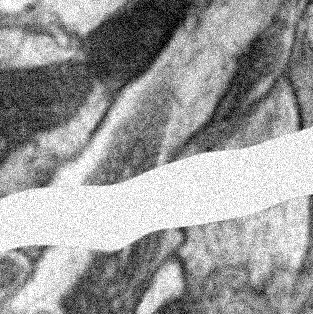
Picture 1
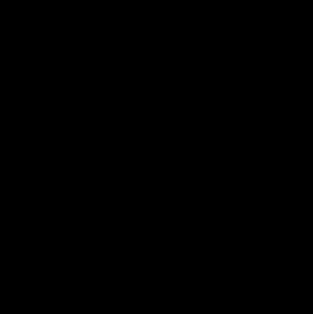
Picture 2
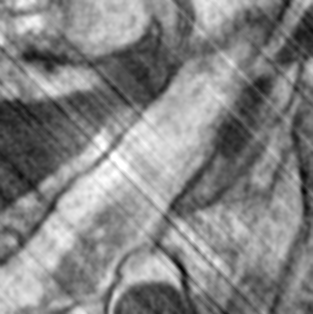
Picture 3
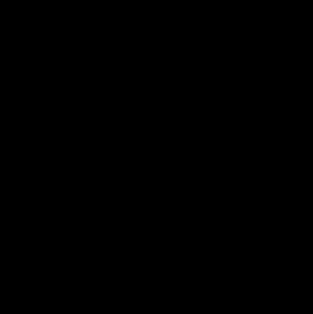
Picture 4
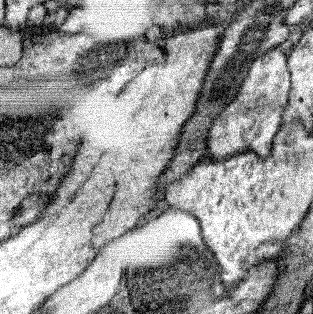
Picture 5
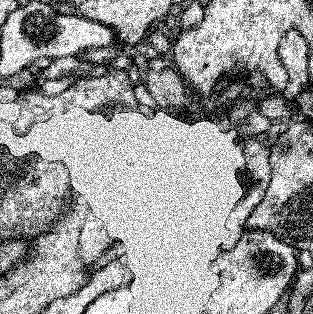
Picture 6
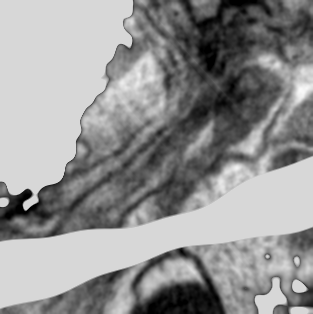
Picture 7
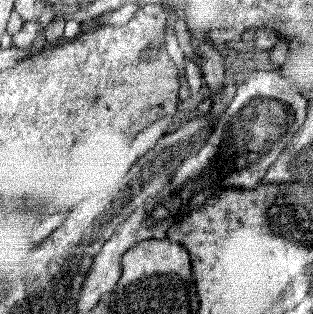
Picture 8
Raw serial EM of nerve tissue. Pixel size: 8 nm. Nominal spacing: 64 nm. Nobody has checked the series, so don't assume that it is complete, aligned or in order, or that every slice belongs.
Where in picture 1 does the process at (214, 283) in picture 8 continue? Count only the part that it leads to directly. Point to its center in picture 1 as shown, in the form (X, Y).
(262, 219)

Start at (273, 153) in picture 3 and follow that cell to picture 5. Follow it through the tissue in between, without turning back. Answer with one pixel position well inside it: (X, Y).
(249, 123)

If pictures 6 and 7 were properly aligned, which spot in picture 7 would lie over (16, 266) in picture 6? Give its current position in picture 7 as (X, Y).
(51, 212)

